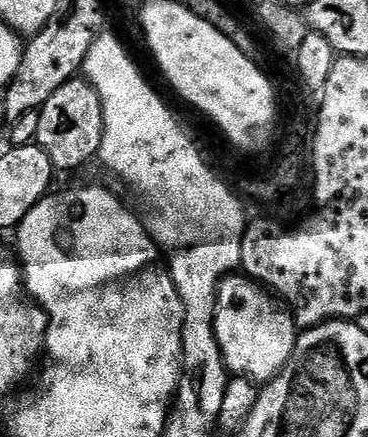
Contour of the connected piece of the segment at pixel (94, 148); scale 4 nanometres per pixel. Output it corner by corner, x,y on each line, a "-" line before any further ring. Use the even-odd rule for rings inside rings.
85,78
65,82
49,102
38,109
39,125
35,140
49,154
53,166
60,173
71,172
99,155
103,137
103,103
97,90

